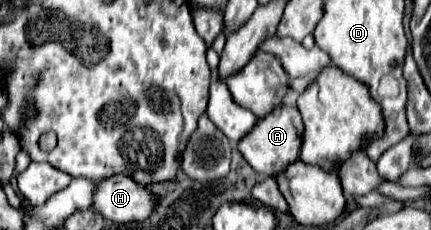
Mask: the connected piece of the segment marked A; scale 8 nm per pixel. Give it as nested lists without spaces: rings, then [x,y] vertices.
[[[281,105],[277,111],[269,113],[265,119],[259,119],[253,131],[239,141],[239,151],[245,161],[261,175],[277,177],[283,173],[291,163],[299,161],[299,147],[303,137],[303,121],[299,109],[295,105]]]

